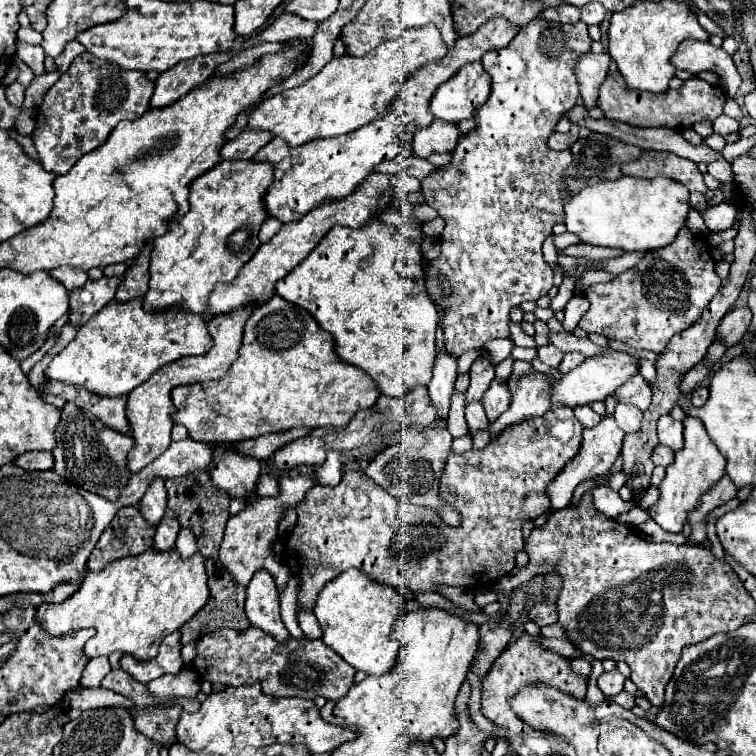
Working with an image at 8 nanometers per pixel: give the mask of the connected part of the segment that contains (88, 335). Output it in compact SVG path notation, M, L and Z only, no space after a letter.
M140 298L124 302L124 304L114 300L108 306L104 306L104 310L100 310L100 314L96 314L96 318L92 318L88 322L88 326L78 330L76 338L60 354L54 356L54 360L50 362L50 366L46 368L44 374L48 380L60 380L66 384L84 386L86 390L92 390L92 394L100 394L106 398L118 398L118 396L130 394L136 386L146 382L158 368L182 358L182 356L206 354L210 348L212 348L212 336L206 330L206 322L202 316L188 314L180 308L152 314L142 308Z

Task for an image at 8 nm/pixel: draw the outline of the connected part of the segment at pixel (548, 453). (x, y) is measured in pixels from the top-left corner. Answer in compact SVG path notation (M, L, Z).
M564 406L550 410L540 418L528 418L518 426L508 426L482 452L452 452L440 478L440 498L460 512L460 526L448 526L436 510L426 510L422 506L412 506L394 498L356 470L348 470L338 486L314 486L308 490L306 500L296 506L298 522L284 548L284 560L288 562L290 570L294 570L296 578L300 578L298 606L302 610L312 610L318 592L348 568L362 570L378 584L392 588L406 586L412 592L436 592L440 586L460 586L468 592L492 590L502 576L514 570L516 552L524 550L522 524L538 518L550 508L550 498L546 494L548 482L552 482L564 464L580 452L582 432L584 426L576 420L574 410Z

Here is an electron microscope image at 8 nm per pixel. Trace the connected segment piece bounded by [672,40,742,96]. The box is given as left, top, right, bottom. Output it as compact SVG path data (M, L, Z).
M684 40L678 46L676 54L672 56L672 64L678 70L688 70L692 74L700 74L700 72L718 74L724 82L728 96L734 96L742 82L732 56L724 48L716 48L710 42Z

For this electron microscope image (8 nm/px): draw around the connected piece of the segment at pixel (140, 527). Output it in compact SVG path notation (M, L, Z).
M126 506L116 512L116 518L100 536L100 542L88 558L88 570L100 572L120 558L138 556L152 544L154 528L142 518L136 506Z

